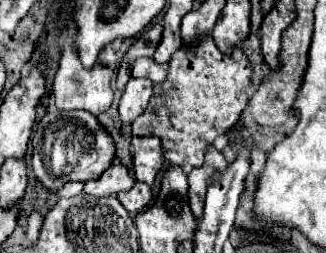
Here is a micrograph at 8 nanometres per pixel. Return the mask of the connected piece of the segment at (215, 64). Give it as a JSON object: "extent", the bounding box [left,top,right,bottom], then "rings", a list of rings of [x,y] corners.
{"extent":[133,35,251,167],"rings":[[[203,35],[191,47],[181,47],[169,61],[169,75],[153,87],[153,97],[145,113],[135,119],[133,135],[155,135],[161,139],[163,157],[175,165],[201,167],[205,147],[217,135],[231,129],[249,97],[245,89],[251,85],[251,65],[245,53],[235,47],[231,55],[221,53],[211,35]]]}

